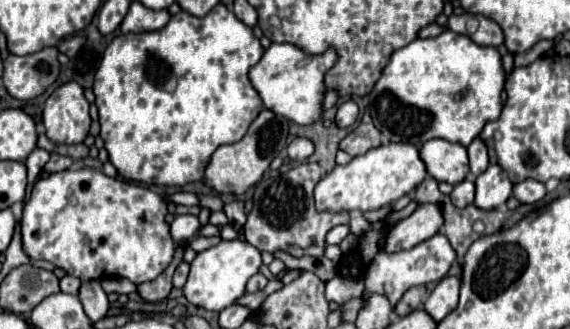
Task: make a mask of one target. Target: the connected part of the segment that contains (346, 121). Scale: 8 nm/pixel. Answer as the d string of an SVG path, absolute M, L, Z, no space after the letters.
M350 99L350 101L344 101L340 107L338 107L338 113L336 113L336 119L334 123L342 129L346 127L352 127L354 123L358 121L358 105Z

